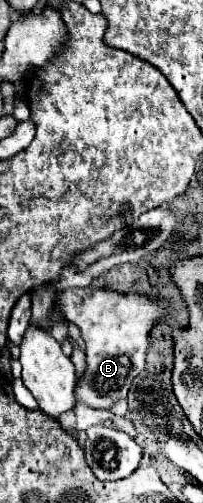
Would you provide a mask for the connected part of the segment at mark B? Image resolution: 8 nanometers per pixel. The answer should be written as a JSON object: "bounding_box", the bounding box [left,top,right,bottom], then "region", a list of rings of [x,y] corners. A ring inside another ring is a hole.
{"bounding_box":[57,287,165,409],"region":[[[71,287],[57,297],[57,309],[69,323],[81,329],[85,341],[87,369],[75,387],[77,401],[93,409],[111,409],[117,401],[127,397],[131,381],[145,367],[149,331],[165,311],[161,301],[149,301],[141,295],[109,293],[103,289],[91,291],[89,287]]]}

